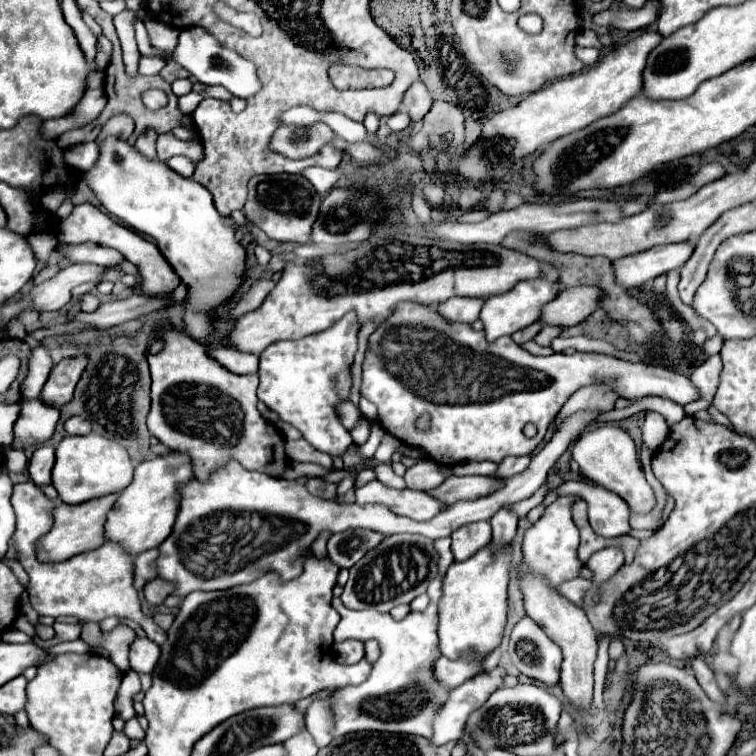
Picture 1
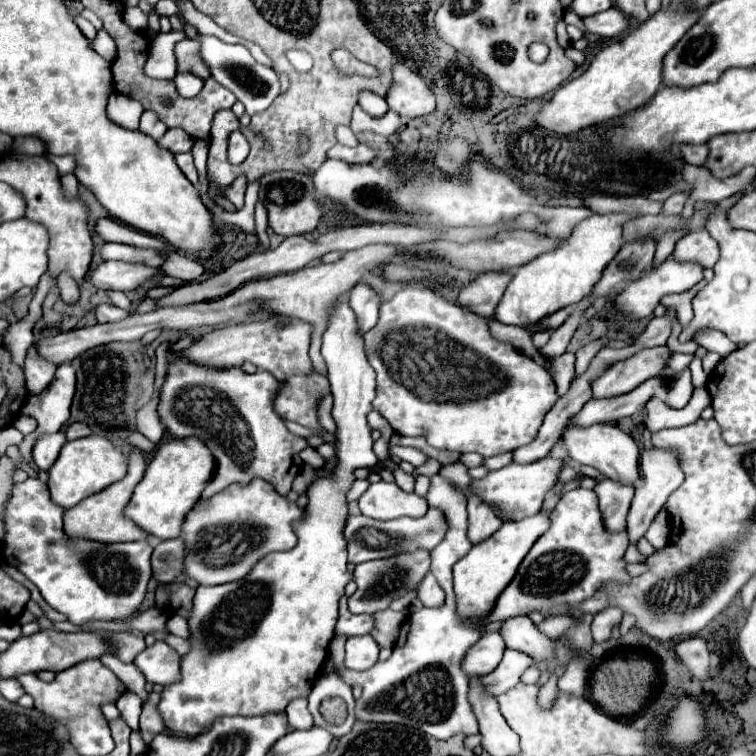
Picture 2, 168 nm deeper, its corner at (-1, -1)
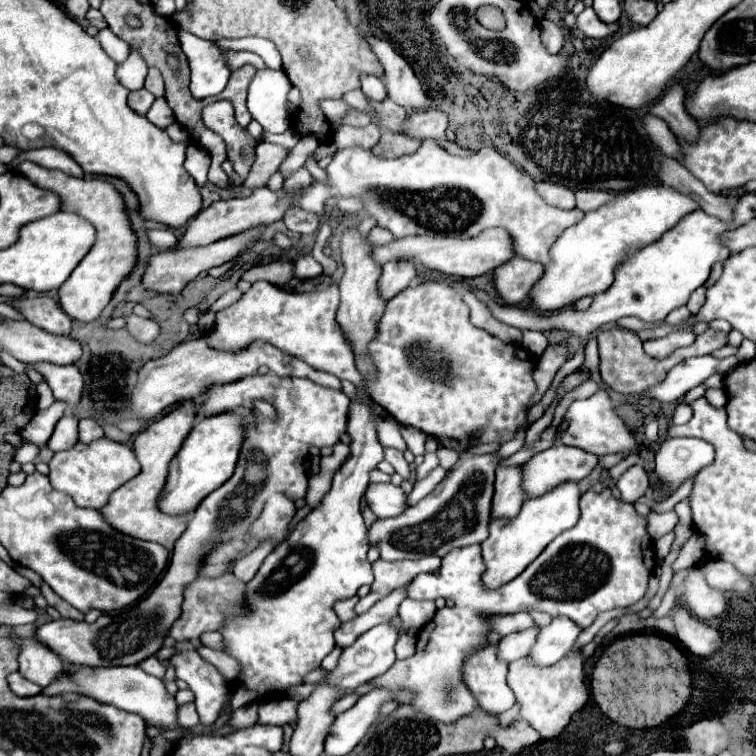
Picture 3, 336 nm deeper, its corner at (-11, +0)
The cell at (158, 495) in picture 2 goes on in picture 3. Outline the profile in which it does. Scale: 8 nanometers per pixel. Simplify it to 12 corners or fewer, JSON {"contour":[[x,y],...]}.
{"contour":[[248,410],[194,424],[160,512],[192,514],[234,474]]}

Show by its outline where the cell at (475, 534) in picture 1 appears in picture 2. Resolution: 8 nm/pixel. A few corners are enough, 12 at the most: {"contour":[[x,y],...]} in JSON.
{"contour":[[468,495],[468,537],[488,539],[502,519],[478,495]]}

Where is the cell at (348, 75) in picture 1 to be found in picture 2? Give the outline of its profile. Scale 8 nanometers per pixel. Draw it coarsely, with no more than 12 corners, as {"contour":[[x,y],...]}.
{"contour":[[350,51],[332,53],[336,67],[346,75],[378,75],[374,67],[358,61]]}

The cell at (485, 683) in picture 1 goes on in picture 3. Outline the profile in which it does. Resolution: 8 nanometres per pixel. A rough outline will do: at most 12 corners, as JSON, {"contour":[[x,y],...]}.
{"contour":[[558,616],[526,658],[552,666],[572,648],[580,628]]}

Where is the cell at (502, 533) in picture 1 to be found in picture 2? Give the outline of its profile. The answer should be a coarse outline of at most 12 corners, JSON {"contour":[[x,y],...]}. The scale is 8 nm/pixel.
{"contour":[[564,461],[514,463],[474,481],[504,521],[540,511]]}

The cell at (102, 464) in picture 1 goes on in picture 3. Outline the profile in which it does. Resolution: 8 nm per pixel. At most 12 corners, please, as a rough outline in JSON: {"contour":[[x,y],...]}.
{"contour":[[100,438],[56,452],[50,482],[100,510],[140,472],[134,452]]}

